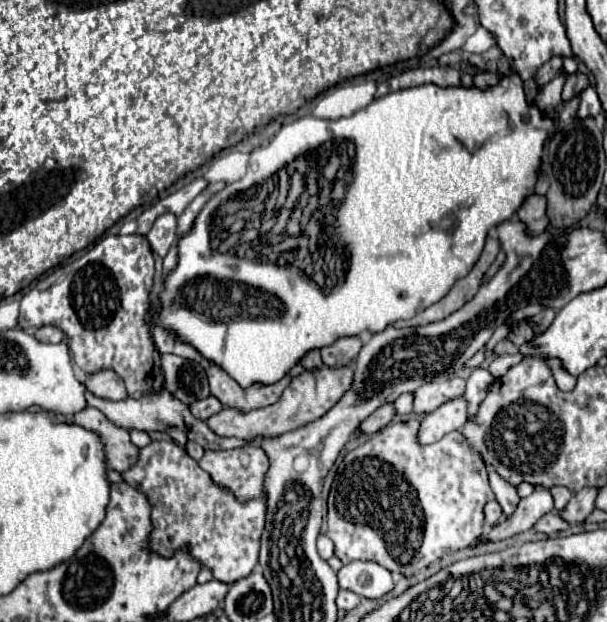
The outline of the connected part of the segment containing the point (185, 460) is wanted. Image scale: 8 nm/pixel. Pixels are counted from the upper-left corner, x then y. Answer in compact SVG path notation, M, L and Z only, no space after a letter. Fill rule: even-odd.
M164 440L150 442L142 448L138 460L122 472L122 478L134 490L142 492L152 506L148 550L162 558L172 558L176 552L188 548L190 556L208 568L218 582L234 584L252 572L258 562L260 534L264 530L264 498L240 504L230 492L218 488L210 474L204 472L184 448Z

